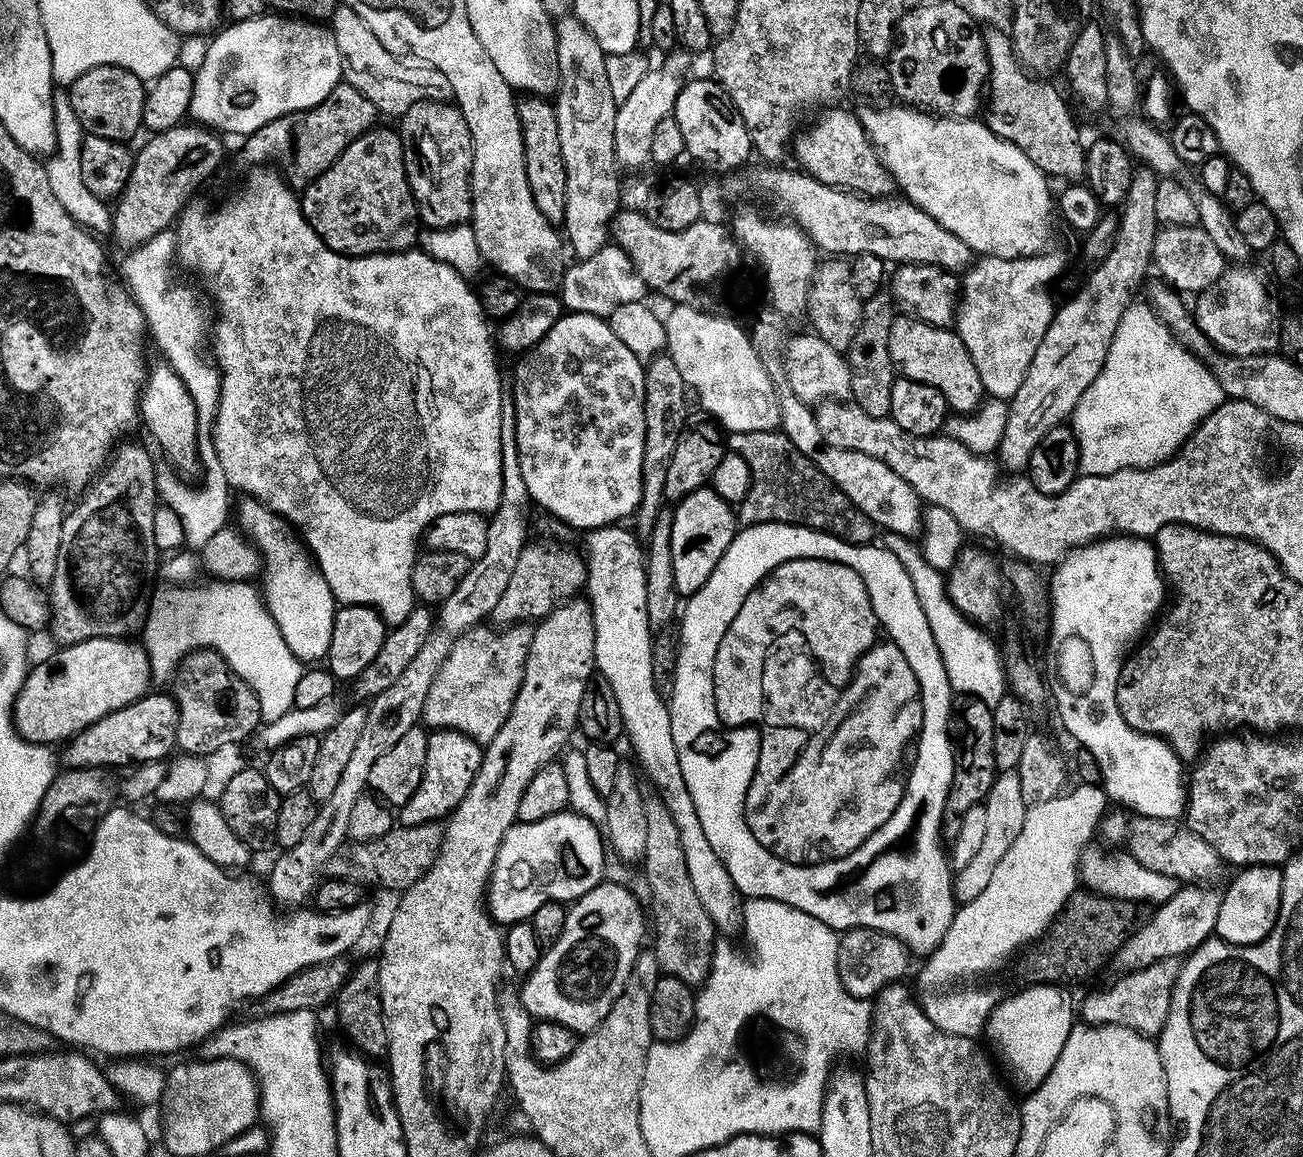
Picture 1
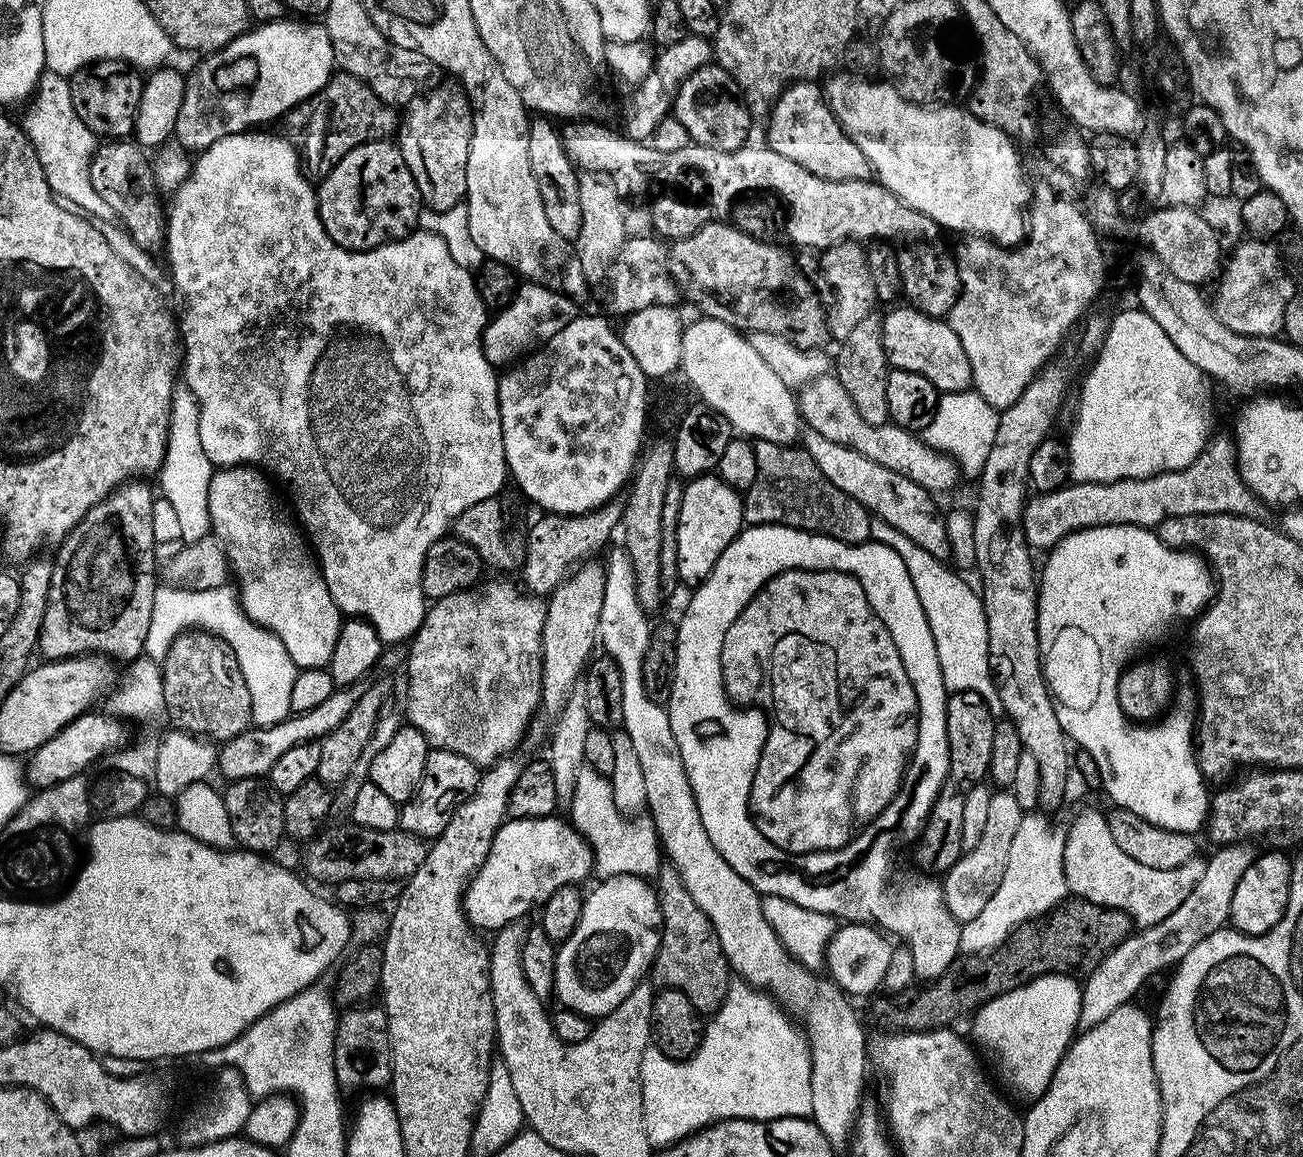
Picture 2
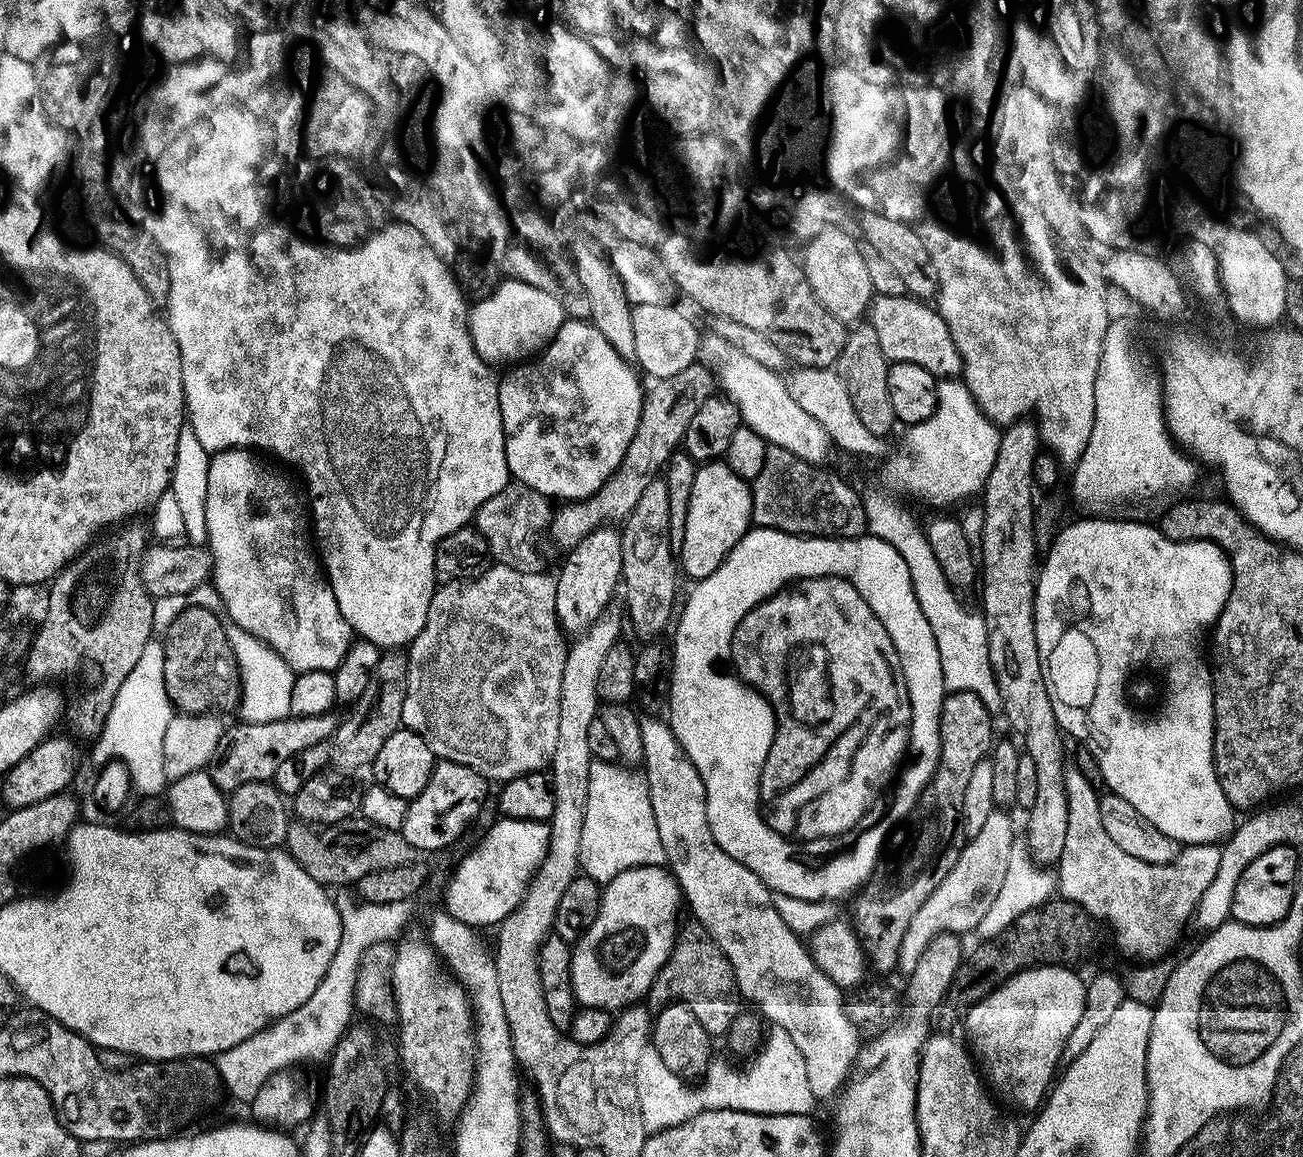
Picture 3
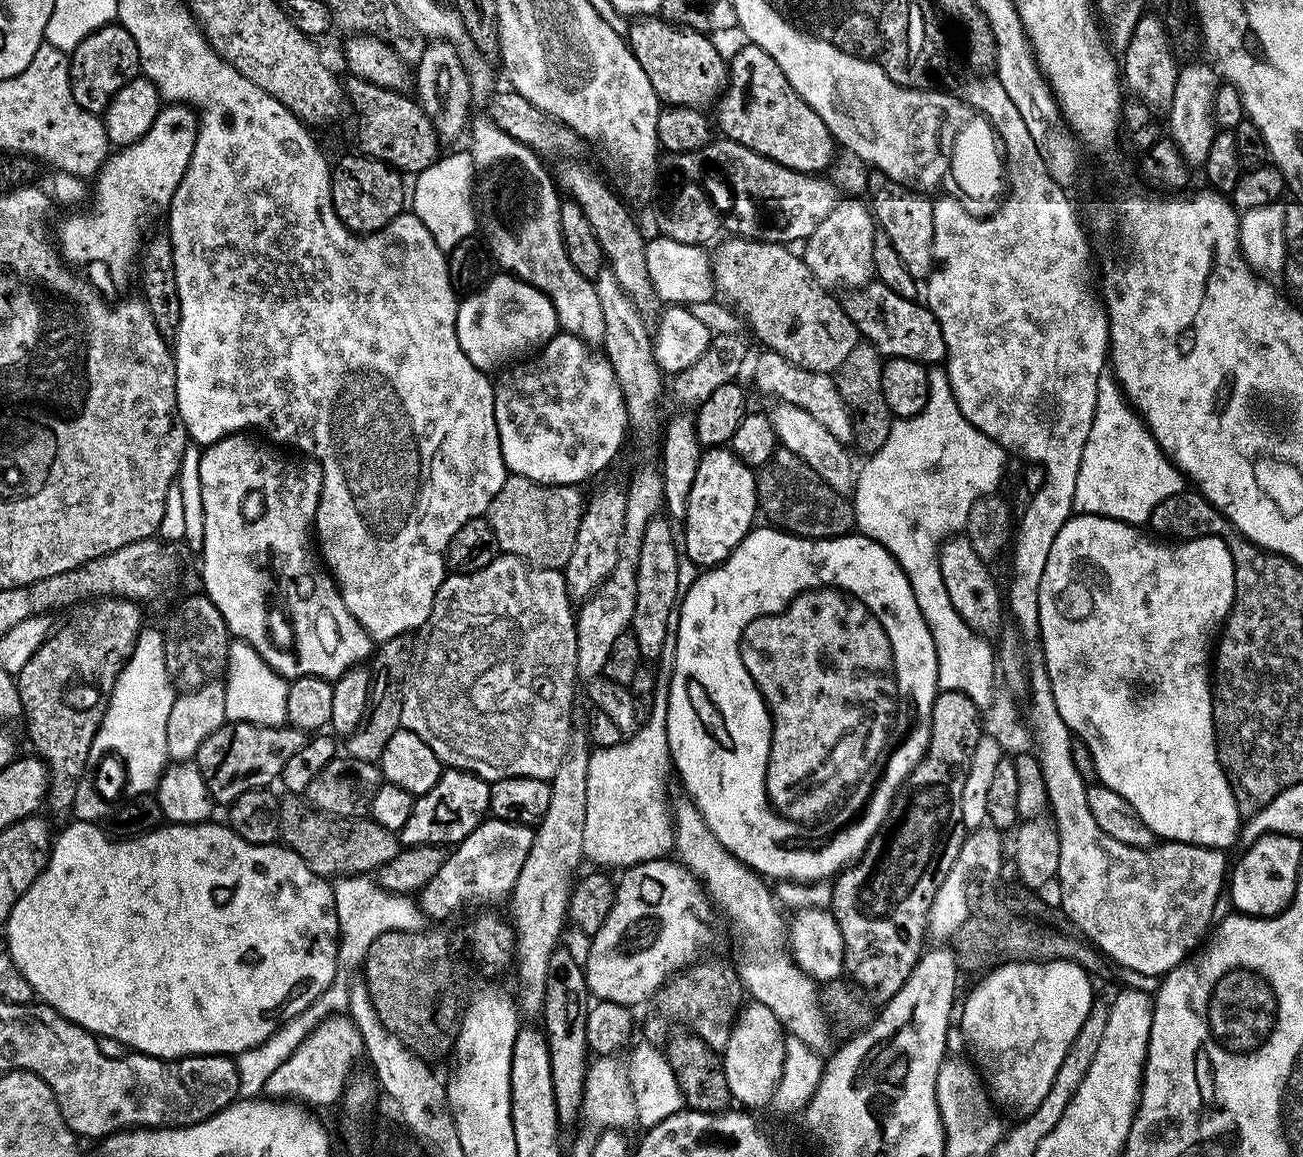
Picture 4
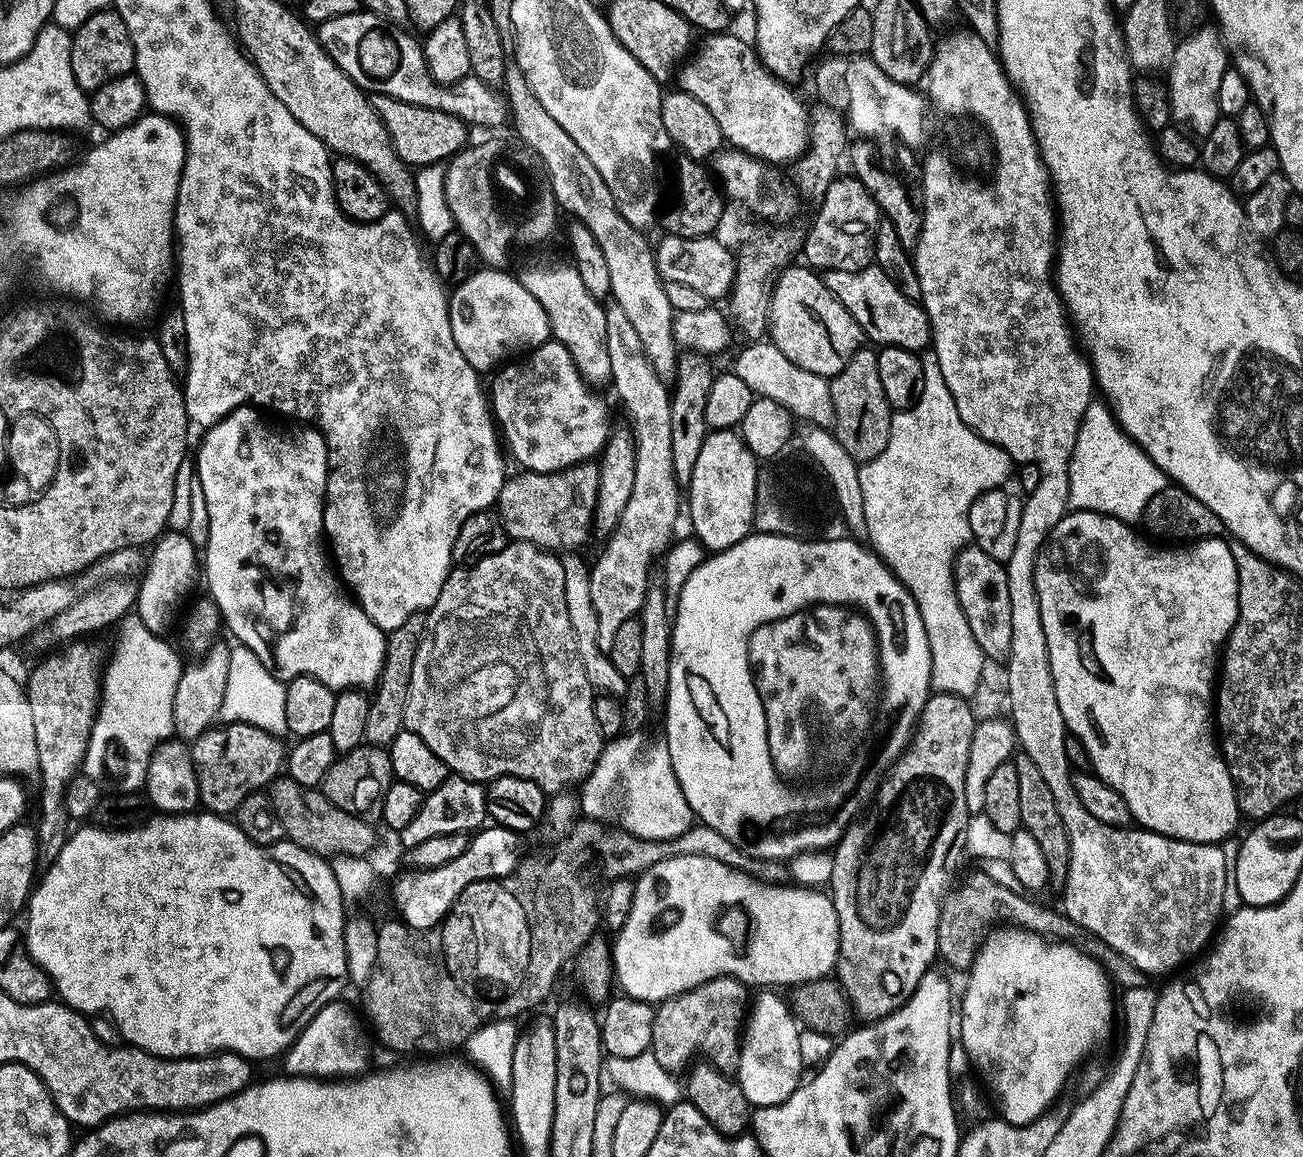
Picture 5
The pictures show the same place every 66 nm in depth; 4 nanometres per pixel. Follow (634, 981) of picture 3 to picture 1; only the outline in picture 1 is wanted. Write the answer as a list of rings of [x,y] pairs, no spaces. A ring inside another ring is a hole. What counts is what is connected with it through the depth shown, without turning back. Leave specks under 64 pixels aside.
[[[602,882],[594,890],[590,890],[581,896],[579,900],[575,901],[568,908],[568,917],[566,918],[566,926],[562,930],[562,934],[558,938],[558,942],[547,945],[546,951],[541,955],[539,963],[536,964],[536,969],[527,975],[524,984],[524,989],[519,989],[518,995],[520,1003],[523,1004],[524,1009],[528,1011],[528,1015],[533,1018],[539,1018],[541,1021],[549,1024],[561,1024],[570,1029],[571,1032],[577,1034],[587,1034],[597,1031],[601,1027],[600,1024],[608,1015],[613,1015],[616,1007],[616,1000],[624,993],[626,982],[630,978],[630,974],[634,970],[636,959],[640,957],[644,944],[644,920],[646,924],[646,912],[640,909],[640,904],[636,901],[636,896],[628,888],[623,888],[620,884],[608,884],[609,882]]]

